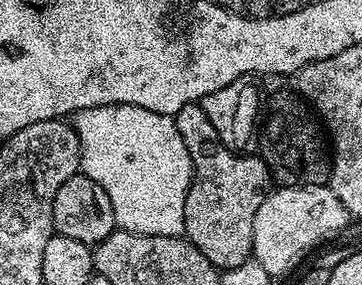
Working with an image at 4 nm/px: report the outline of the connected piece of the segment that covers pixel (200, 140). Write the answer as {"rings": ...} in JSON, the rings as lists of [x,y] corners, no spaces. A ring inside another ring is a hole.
{"rings":[[[194,102],[186,104],[175,114],[178,136],[190,152],[192,183],[186,192],[185,226],[183,237],[187,238],[206,260],[217,264],[237,264],[254,258],[254,216],[268,198],[274,179],[263,157],[255,158],[252,152],[237,152],[222,144],[214,124],[206,112]]]}

